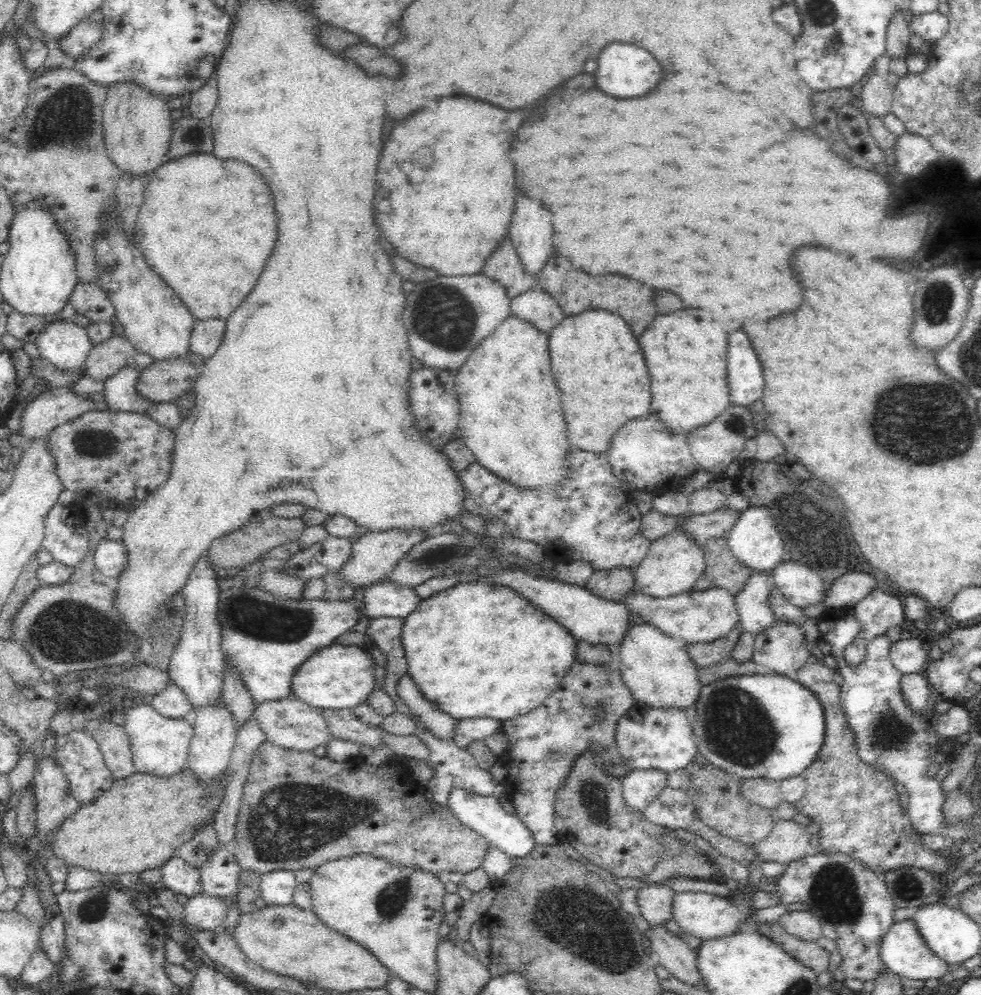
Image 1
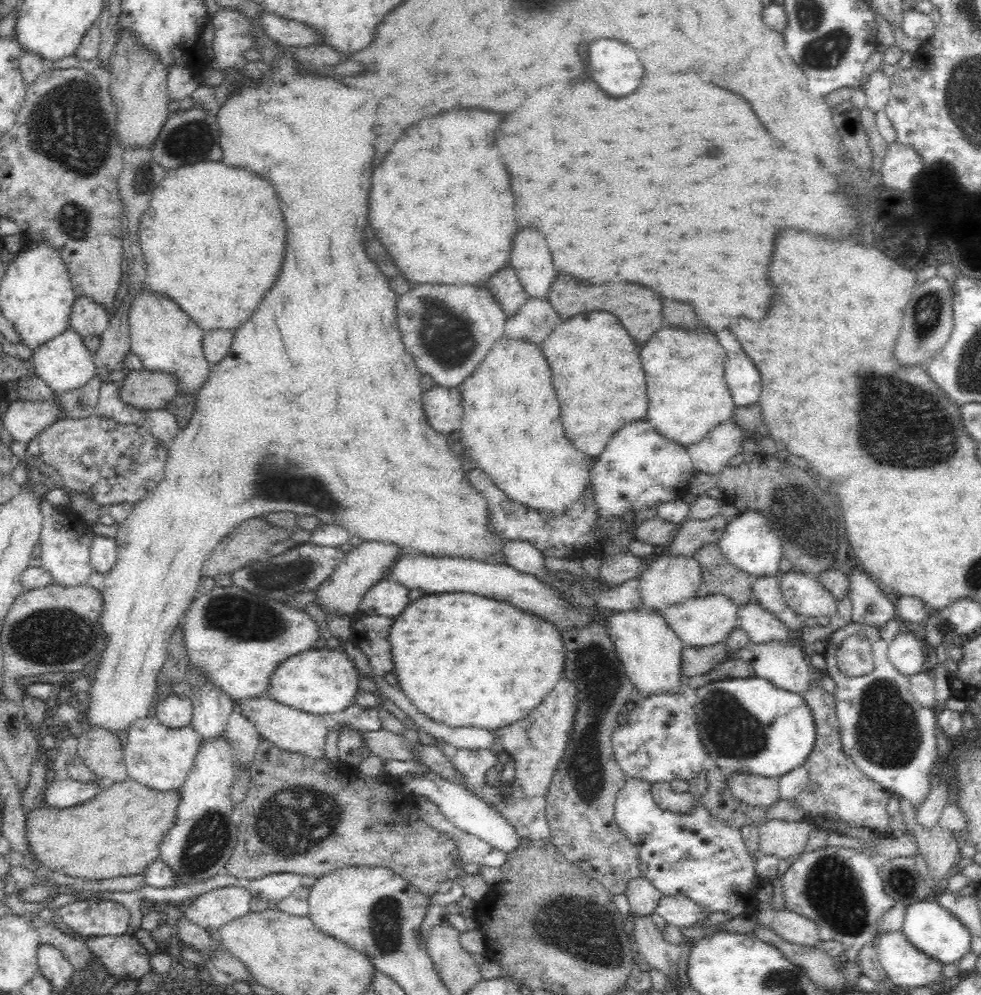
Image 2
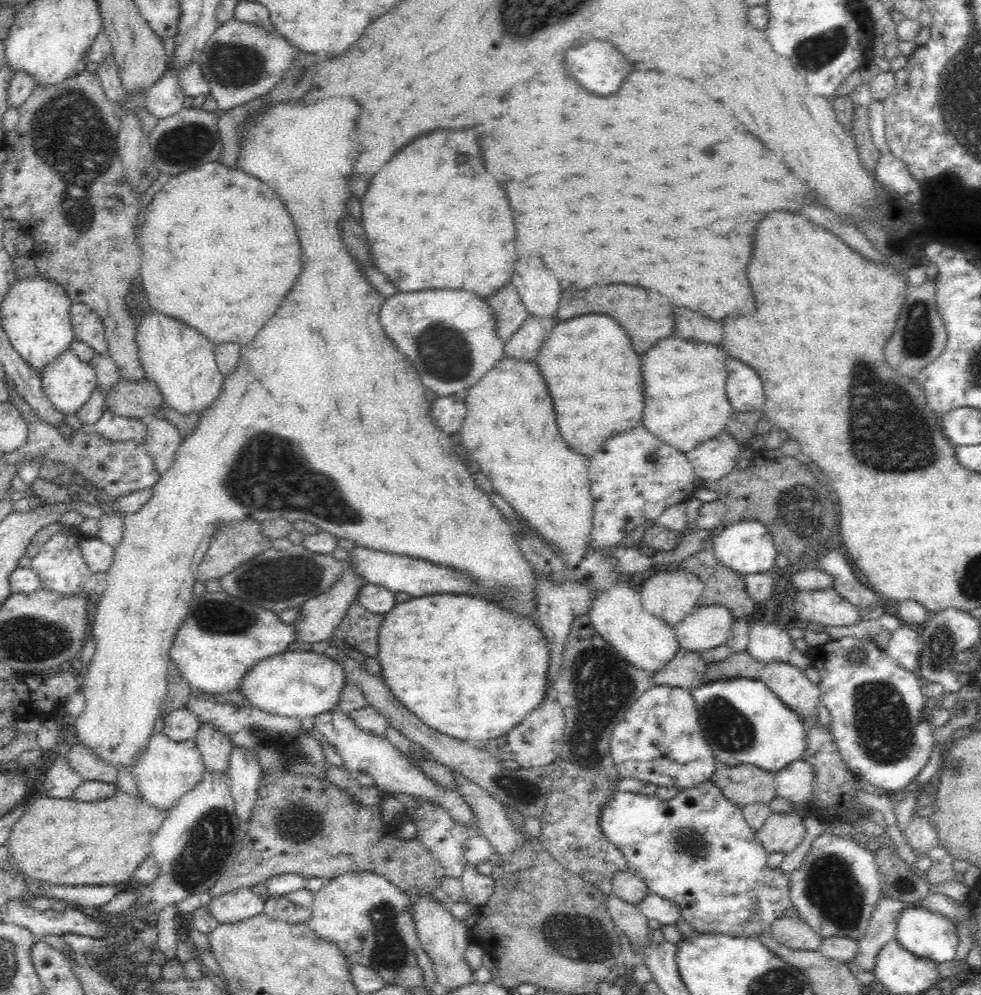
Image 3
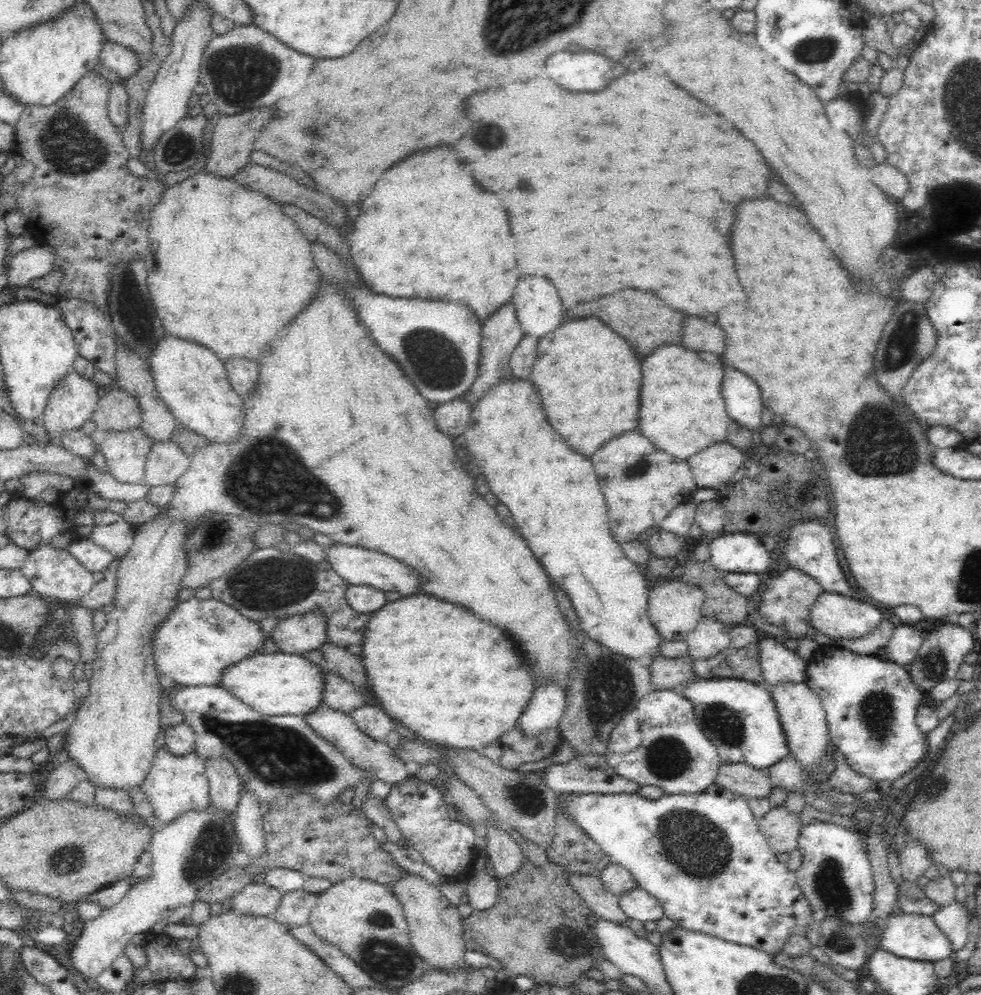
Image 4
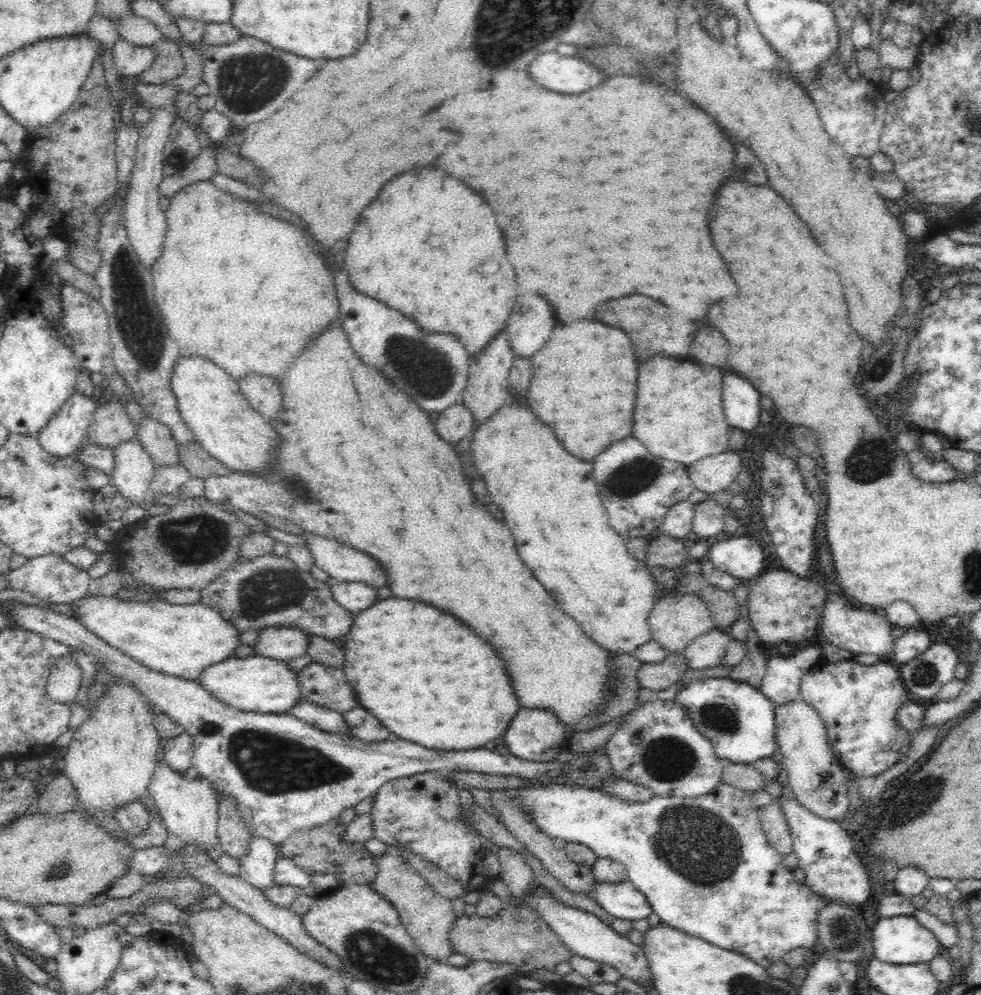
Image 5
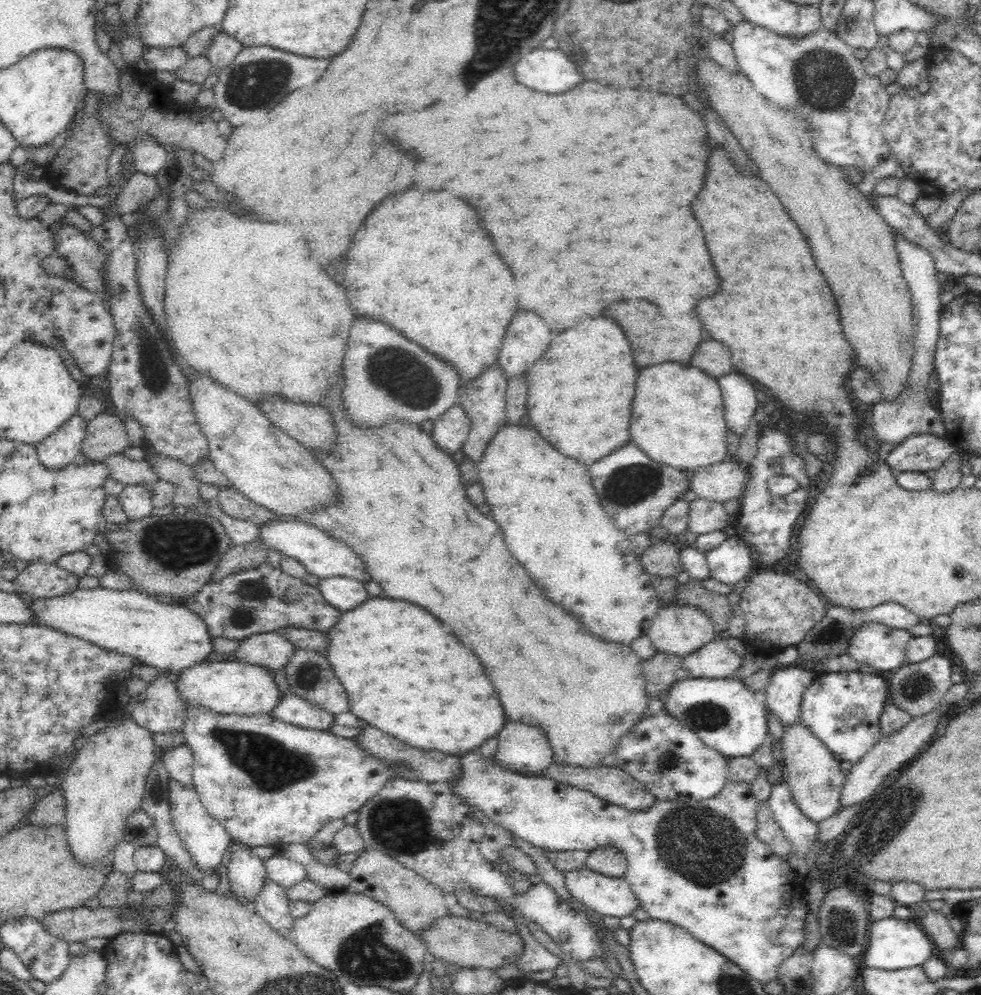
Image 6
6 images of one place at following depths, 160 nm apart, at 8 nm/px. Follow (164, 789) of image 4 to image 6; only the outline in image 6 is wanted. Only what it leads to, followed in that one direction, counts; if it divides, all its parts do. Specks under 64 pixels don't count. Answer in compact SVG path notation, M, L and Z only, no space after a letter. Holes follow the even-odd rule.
M172 779L169 784L170 814L174 828L178 831L180 839L186 847L186 851L192 857L194 867L202 873L202 876L208 876L216 872L216 869L222 866L222 857L228 850L231 842L230 835L226 829L218 823L218 819L206 813L204 805L194 787L182 786L178 781Z

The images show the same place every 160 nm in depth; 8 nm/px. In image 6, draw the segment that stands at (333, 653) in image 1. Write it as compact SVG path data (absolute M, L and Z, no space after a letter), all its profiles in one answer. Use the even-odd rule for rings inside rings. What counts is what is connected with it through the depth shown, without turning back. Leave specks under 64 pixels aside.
M236 660L208 662L190 666L175 678L177 695L186 706L200 706L216 714L267 714L284 695L268 669Z

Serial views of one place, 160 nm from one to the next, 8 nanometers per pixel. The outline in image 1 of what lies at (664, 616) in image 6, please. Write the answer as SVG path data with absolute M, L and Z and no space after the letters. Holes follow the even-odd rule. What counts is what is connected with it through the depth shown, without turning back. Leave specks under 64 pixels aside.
M677 528L674 532L651 541L649 551L642 562L632 571L635 576L635 589L653 598L669 598L686 594L693 590L706 568L706 557L702 546L688 533Z

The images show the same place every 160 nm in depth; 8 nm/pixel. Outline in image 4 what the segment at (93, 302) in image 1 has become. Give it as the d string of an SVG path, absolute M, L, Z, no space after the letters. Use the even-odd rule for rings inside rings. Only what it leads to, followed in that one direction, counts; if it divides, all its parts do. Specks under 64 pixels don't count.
M59 298L56 306L62 311L62 318L72 331L78 355L92 362L94 367L96 367L98 371L108 375L110 380L118 382L119 376L115 357L117 345L105 311L102 308L98 308L95 304L86 302L80 298Z

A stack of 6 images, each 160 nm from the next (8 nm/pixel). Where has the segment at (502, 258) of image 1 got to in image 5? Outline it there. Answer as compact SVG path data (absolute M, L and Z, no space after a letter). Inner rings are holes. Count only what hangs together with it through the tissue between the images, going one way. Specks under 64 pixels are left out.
M502 330L484 347L482 352L471 360L466 388L461 392L460 402L472 413L473 430L488 420L502 406L514 402L509 388L509 374L514 359L512 347L508 345L506 331Z

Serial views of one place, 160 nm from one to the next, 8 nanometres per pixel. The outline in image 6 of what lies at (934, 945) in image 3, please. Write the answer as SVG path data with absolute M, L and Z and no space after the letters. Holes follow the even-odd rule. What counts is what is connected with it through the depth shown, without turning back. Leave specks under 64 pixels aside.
M894 917L871 921L869 924L870 944L864 952L866 968L876 970L903 970L914 966L923 966L932 957L933 943L918 922Z

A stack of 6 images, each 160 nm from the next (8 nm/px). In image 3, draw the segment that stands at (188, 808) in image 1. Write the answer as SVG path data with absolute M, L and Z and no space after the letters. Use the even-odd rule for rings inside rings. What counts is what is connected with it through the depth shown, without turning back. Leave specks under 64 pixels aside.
M118 791L106 800L84 802L74 798L37 797L12 826L6 840L8 856L4 867L30 876L38 882L66 886L124 885L132 880L140 862L150 855L150 842L166 818L166 812L148 804L142 797Z

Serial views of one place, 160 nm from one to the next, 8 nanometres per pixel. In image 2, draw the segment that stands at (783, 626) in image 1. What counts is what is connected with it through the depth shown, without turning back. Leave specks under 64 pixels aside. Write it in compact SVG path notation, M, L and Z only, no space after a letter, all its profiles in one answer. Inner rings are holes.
M752 641L740 650L729 653L729 657L738 657L748 661L753 668L754 677L766 679L772 685L786 691L804 695L812 685L814 670L805 655L803 644L799 641L772 641L762 644L754 644Z

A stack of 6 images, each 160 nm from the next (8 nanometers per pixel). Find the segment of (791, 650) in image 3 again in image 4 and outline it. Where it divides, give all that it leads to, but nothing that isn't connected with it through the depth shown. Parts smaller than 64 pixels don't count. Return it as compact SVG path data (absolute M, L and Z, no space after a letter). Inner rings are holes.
M761 635L757 641L762 683L769 688L780 683L799 683L805 680L807 661L798 653L777 642L774 636Z

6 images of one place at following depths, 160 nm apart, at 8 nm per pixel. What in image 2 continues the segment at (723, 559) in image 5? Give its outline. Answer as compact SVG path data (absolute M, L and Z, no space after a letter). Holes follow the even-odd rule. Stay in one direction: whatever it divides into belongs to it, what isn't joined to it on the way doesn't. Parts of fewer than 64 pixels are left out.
M760 511L740 513L730 524L727 524L716 546L736 568L760 577L778 575L778 564L784 556L781 540Z

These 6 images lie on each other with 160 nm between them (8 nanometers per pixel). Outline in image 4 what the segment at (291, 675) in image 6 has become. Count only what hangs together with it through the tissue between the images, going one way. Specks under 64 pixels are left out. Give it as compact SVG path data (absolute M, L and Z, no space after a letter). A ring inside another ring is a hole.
M329 673L324 681L322 702L334 710L350 714L352 710L367 704L367 696L349 680Z

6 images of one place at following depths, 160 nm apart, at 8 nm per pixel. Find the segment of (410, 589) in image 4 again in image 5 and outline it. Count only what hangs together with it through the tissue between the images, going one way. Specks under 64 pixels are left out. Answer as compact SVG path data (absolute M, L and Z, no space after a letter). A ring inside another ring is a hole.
M301 531L298 533L304 536L304 547L308 548L308 552L312 553L314 564L326 572L331 580L339 582L362 582L372 586L374 589L384 587L387 584L384 567L378 565L378 561L374 561L370 555L326 537L314 535L313 533L306 534Z

